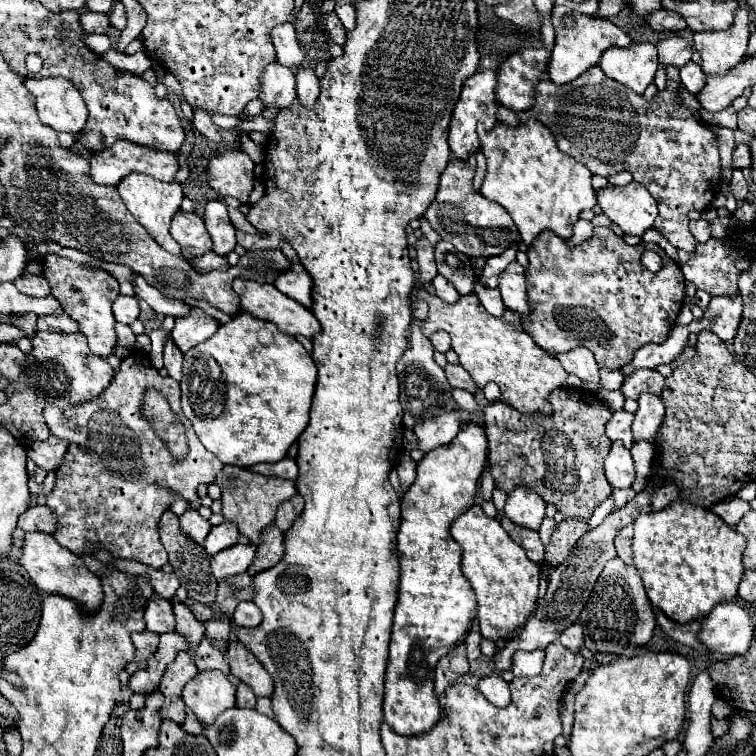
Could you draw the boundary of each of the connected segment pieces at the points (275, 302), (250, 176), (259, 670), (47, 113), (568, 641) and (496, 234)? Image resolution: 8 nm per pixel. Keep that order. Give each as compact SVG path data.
M236 280L234 282L234 290L236 294L240 294L240 306L244 312L250 312L256 318L262 318L266 322L274 322L278 326L278 330L282 330L284 334L290 336L306 336L306 338L314 338L316 332L320 332L320 322L314 318L314 314L300 306L296 300L288 298L286 294L282 294L276 286L272 284L256 284L256 282L248 282L248 280Z
M226 150L208 160L208 182L222 196L234 196L242 204L248 204L250 192L254 190L254 162L240 150Z
M232 640L226 648L226 658L230 664L230 674L252 686L256 696L272 696L274 686L270 674L256 660L256 656L250 650L246 650L242 642Z
M26 78L30 94L36 98L38 118L54 132L80 132L88 118L82 96L66 78Z
M574 622L570 628L566 628L560 636L562 646L566 646L568 650L572 650L574 654L580 654L580 648L584 646L584 634L582 634L582 626L578 622Z
M470 156L468 160L452 158L446 166L446 170L440 174L440 186L434 202L428 206L428 212L424 214L432 228L440 234L442 240L448 240L456 246L458 252L464 252L466 256L498 256L502 254L512 242L518 242L518 230L510 214L496 202L486 200L482 194L478 194L472 188L472 178L476 170L476 158Z

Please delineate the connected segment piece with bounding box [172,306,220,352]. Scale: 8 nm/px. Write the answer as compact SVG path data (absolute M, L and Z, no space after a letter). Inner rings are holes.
M192 306L186 316L176 318L176 326L172 330L172 340L176 346L186 352L192 346L208 340L216 330L218 330L218 320L208 316L202 308Z

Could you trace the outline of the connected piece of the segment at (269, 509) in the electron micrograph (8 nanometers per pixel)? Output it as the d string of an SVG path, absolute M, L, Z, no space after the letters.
M224 466L216 476L216 484L222 490L222 514L228 522L236 522L240 534L248 536L252 544L258 544L260 532L274 522L278 502L284 502L296 494L296 484L292 480L262 476L238 466Z

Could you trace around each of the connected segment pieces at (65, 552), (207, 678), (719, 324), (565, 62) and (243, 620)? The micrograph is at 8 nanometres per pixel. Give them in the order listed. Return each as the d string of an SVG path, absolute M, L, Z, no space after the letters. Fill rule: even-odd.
M30 532L24 538L24 546L22 546L22 556L20 556L20 564L22 568L28 572L30 580L44 592L52 594L64 594L70 596L72 600L76 600L78 604L82 604L86 610L96 610L104 598L102 594L102 584L100 578L96 574L92 574L86 564L82 562L80 556L76 556L74 552L70 552L68 548L60 546L52 534L46 532Z
M218 670L198 672L182 692L186 706L198 716L198 720L208 726L216 720L216 714L236 706L236 686L226 674Z
M714 296L708 304L708 308L704 310L704 318L702 320L694 320L688 330L690 332L702 332L702 330L710 330L714 332L720 340L728 342L736 338L738 326L740 326L740 318L742 318L742 296Z
M554 6L552 10L552 24L556 30L556 42L552 48L550 56L550 66L548 66L548 78L556 84L566 84L572 82L572 78L578 78L584 74L588 68L596 66L602 58L602 54L612 48L628 48L632 44L632 38L622 32L614 22L606 18L596 18L596 16L586 16L580 12L574 12L566 6Z
M240 602L234 610L232 620L238 626L248 626L248 628L256 628L262 622L262 612L258 610L258 606L254 602Z

